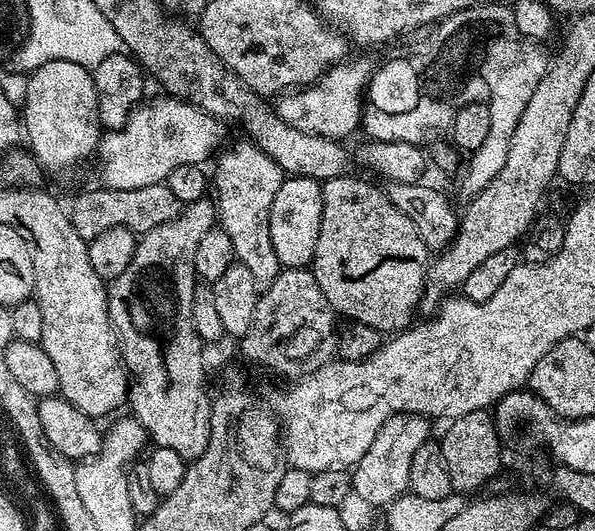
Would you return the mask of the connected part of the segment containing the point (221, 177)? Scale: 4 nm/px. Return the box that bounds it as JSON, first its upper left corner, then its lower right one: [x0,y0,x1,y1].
[210,142,286,289]

